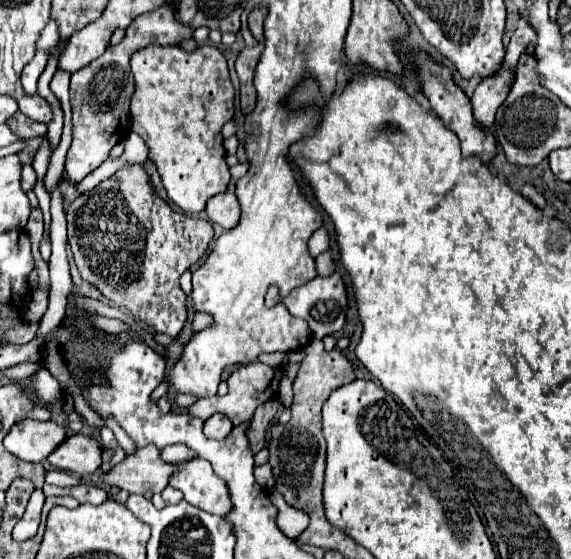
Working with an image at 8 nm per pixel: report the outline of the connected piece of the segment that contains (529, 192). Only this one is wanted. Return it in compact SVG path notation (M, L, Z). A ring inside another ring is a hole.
M525 183L525 185L521 187L521 195L523 195L525 199L529 199L531 203L535 203L537 207L541 207L541 209L547 205L545 197L543 197L543 195L541 195L541 193L531 185L531 183Z

